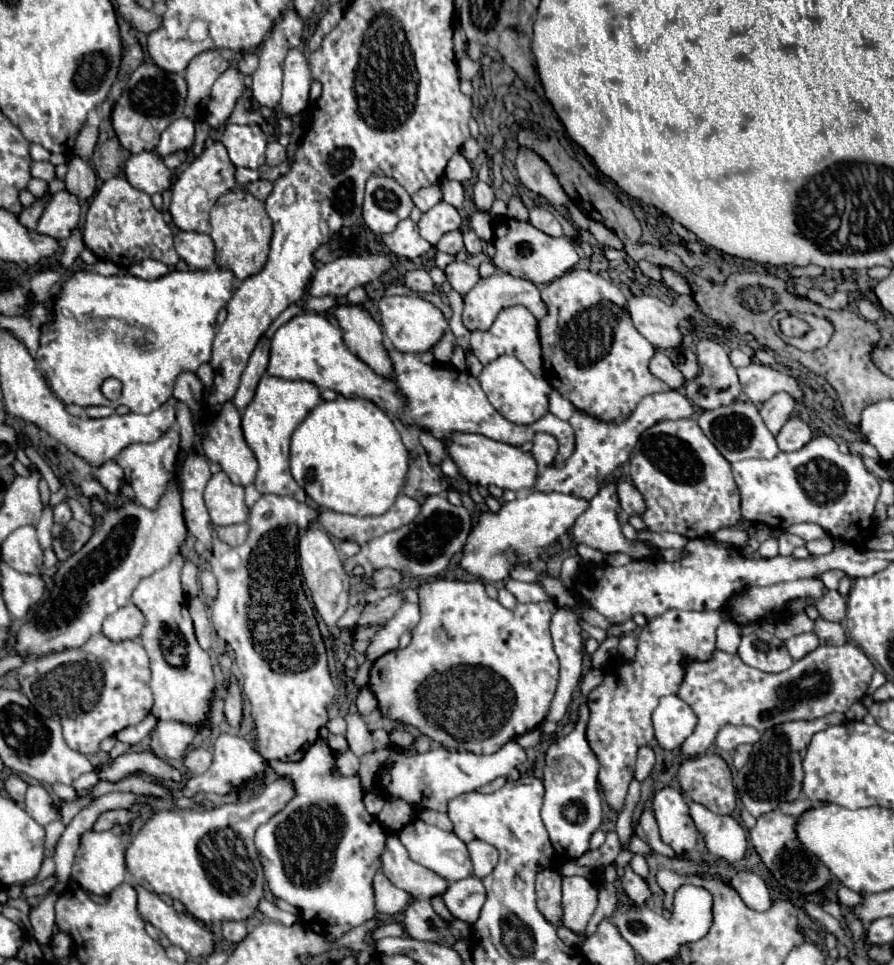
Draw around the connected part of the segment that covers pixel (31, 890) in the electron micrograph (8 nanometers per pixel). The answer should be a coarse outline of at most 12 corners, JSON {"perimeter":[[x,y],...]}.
{"perimeter":[[55,876],[23,886],[23,896],[45,896],[55,886]]}

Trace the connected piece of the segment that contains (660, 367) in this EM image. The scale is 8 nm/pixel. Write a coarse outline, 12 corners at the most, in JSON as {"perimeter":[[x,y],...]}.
{"perimeter":[[655,352],[649,370],[669,388],[685,384],[683,374],[663,354]]}

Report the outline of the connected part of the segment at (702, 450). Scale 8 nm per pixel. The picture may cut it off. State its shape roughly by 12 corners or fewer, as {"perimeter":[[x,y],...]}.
{"perimeter":[[693,418],[661,420],[629,474],[651,532],[741,524],[731,464]]}

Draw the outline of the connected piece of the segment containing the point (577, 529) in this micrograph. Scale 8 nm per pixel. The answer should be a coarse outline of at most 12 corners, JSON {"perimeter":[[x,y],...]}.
{"perimeter":[[605,484],[573,526],[577,544],[651,560],[657,552],[627,540],[617,520],[615,484]]}

